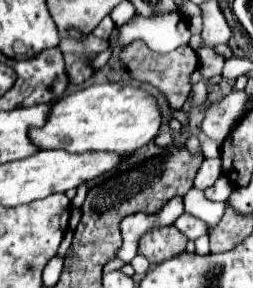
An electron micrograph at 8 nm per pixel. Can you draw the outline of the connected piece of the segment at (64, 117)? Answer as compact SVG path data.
M93 84L57 100L51 116L43 128L31 130L31 140L39 148L65 148L71 152L85 150L111 150L135 152L147 146L163 124L159 102L149 92L137 86L123 84Z

